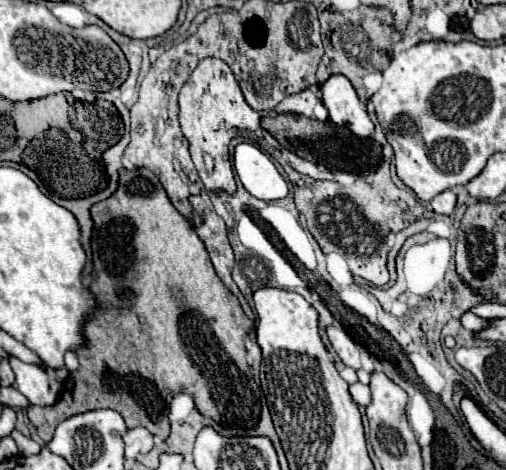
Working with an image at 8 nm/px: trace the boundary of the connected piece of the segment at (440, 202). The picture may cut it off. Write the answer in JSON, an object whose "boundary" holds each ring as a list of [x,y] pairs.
{"boundary":[[[452,190],[440,192],[438,196],[434,196],[434,200],[430,200],[430,206],[438,214],[452,214],[452,210],[456,206],[456,194]]]}

